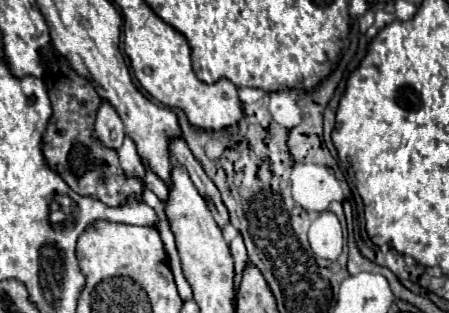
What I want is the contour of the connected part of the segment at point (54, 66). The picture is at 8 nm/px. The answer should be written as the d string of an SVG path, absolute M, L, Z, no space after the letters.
M52 44L50 48L40 50L40 58L46 64L46 72L42 80L48 88L50 102L54 108L54 114L46 126L46 132L40 144L46 164L80 196L92 196L94 200L100 200L108 206L120 206L128 198L142 200L144 180L126 176L126 172L122 170L118 152L114 148L100 144L100 140L92 138L96 110L100 106L100 96L94 84L88 78L74 72L68 60L62 58Z

